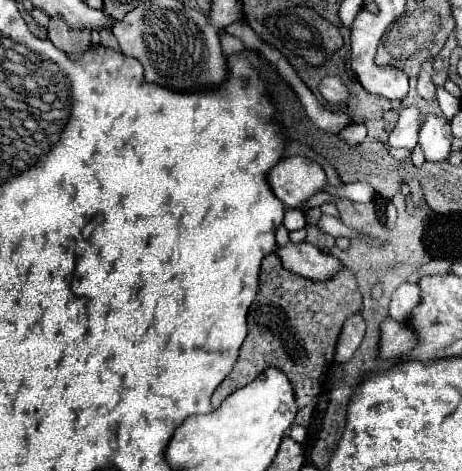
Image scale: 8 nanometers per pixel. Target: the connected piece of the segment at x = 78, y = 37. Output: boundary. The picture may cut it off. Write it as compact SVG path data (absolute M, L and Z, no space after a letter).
M51 16L47 36L57 48L65 50L69 56L77 56L91 42L87 28L69 28L61 16Z

